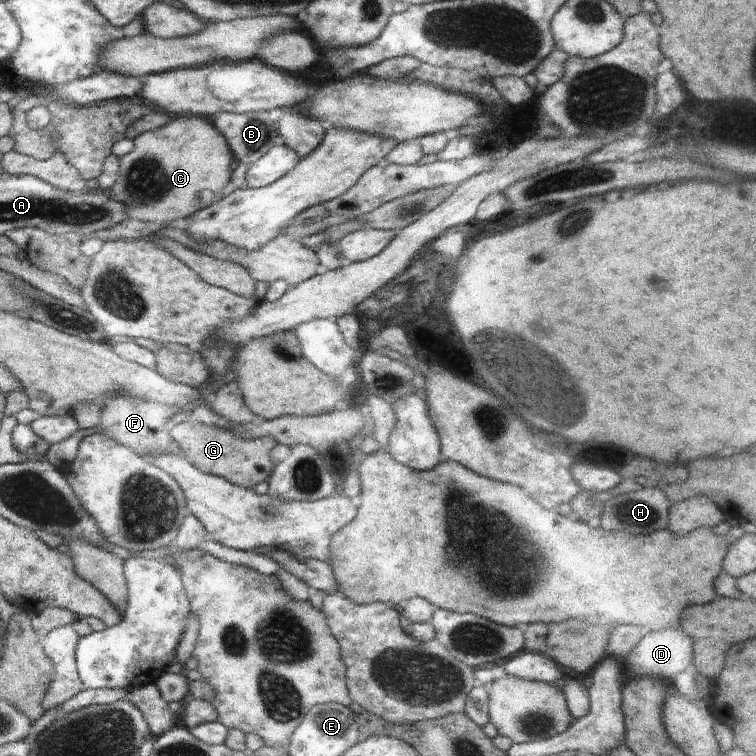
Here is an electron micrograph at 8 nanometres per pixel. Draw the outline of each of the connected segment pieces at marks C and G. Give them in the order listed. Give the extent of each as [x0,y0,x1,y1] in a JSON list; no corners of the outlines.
[[110,115,234,222],[170,420,276,489]]

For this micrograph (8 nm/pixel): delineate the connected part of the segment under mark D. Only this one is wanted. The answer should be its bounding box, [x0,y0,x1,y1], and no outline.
[626,630,692,678]

